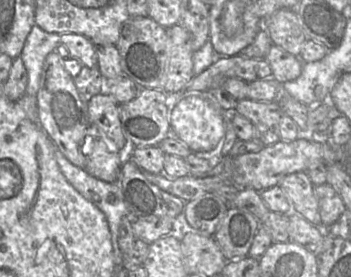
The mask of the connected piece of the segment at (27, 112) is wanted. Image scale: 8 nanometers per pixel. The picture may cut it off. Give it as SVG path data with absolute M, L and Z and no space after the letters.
M33 26L26 38L19 56L28 74L27 95L25 109L19 109L31 122L38 124L37 92L40 75L46 57L60 46L60 34L45 32L38 26Z

